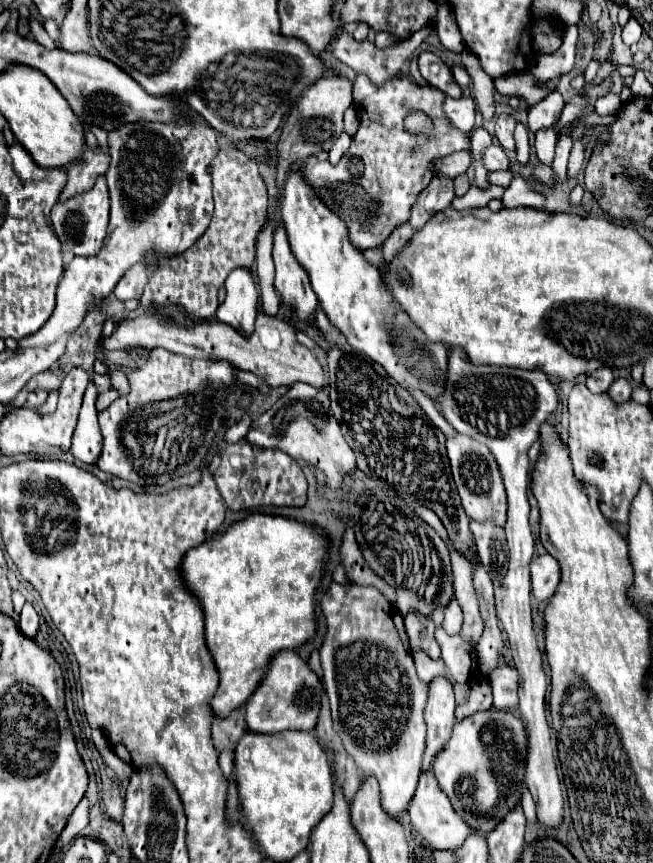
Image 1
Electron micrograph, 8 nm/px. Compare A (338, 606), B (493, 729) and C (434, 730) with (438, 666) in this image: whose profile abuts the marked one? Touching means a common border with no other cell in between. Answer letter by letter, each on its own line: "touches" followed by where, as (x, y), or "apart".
A: touches (415, 671)
B: apart
C: touches (437, 677)

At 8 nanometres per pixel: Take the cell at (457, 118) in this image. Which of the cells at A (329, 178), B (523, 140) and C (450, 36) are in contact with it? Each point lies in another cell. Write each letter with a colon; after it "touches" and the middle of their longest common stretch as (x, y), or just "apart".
A: touches (451, 121)
B: apart
C: apart

